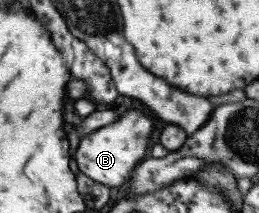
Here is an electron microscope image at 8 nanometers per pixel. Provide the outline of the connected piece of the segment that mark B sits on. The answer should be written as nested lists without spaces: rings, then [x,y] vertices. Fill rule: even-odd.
[[[133,108],[118,116],[112,124],[84,136],[76,150],[75,159],[78,162],[79,172],[84,172],[84,175],[91,180],[110,189],[121,187],[126,181],[131,180],[138,162],[148,154],[148,149],[157,141],[154,121],[156,121],[154,117],[140,112],[138,108]]]

